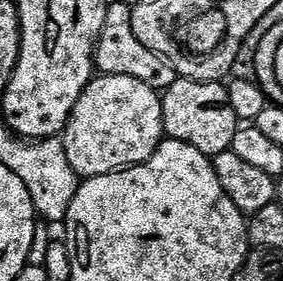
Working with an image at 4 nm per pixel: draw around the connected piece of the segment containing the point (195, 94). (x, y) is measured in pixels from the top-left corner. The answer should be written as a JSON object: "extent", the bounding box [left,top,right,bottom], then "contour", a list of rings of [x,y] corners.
{"extent":[161,77,240,156],"contour":[[[179,77],[161,95],[162,99],[162,129],[166,138],[175,138],[178,142],[188,144],[196,148],[200,153],[213,156],[230,149],[236,132],[240,129],[240,123],[236,112],[232,112],[226,86],[221,81],[200,82],[193,77]]]}

